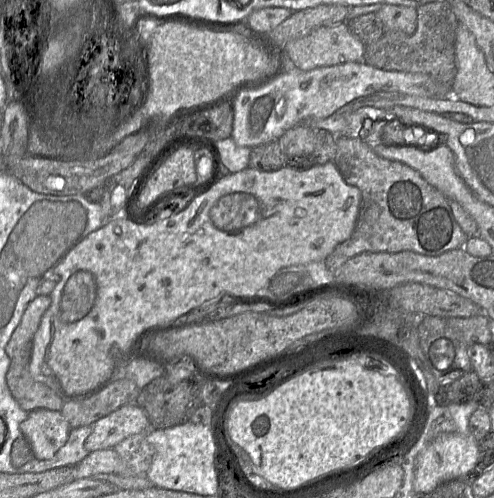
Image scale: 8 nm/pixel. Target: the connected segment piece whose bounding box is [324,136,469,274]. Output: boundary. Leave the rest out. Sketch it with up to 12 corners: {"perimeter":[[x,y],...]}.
{"perimeter":[[360,138],[333,162],[362,195],[333,274],[364,252],[437,256],[469,238],[449,200]]}

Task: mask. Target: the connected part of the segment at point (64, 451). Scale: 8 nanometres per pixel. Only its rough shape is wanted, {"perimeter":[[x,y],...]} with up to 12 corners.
{"perimeter":[[92,426],[72,428],[67,442],[49,460],[33,458],[18,473],[75,466],[89,454]]}

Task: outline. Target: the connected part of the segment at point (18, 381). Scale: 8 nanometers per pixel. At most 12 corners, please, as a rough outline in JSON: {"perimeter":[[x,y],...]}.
{"perimeter":[[48,295],[27,305],[5,348],[7,386],[19,406],[60,411],[64,400],[29,372]]}

